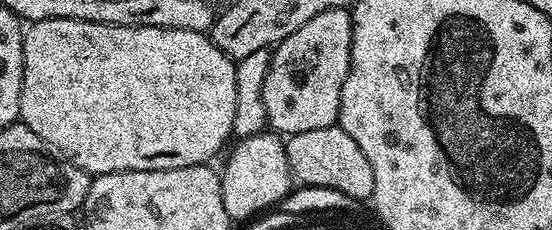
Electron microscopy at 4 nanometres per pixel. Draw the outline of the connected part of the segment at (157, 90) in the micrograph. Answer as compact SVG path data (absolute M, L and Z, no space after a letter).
M45 19L36 21L26 26L23 34L23 86L21 87L21 103L19 104L19 121L27 125L42 139L58 156L71 161L77 168L84 169L86 173L98 175L100 173L124 173L125 171L165 171L166 169L180 169L190 165L201 165L210 162L210 157L215 157L219 152L224 152L223 144L232 140L235 128L235 112L237 111L237 75L235 74L236 62L212 43L207 33L197 31L181 31L180 29L166 29L165 27L113 27L105 23L85 23L81 19Z

